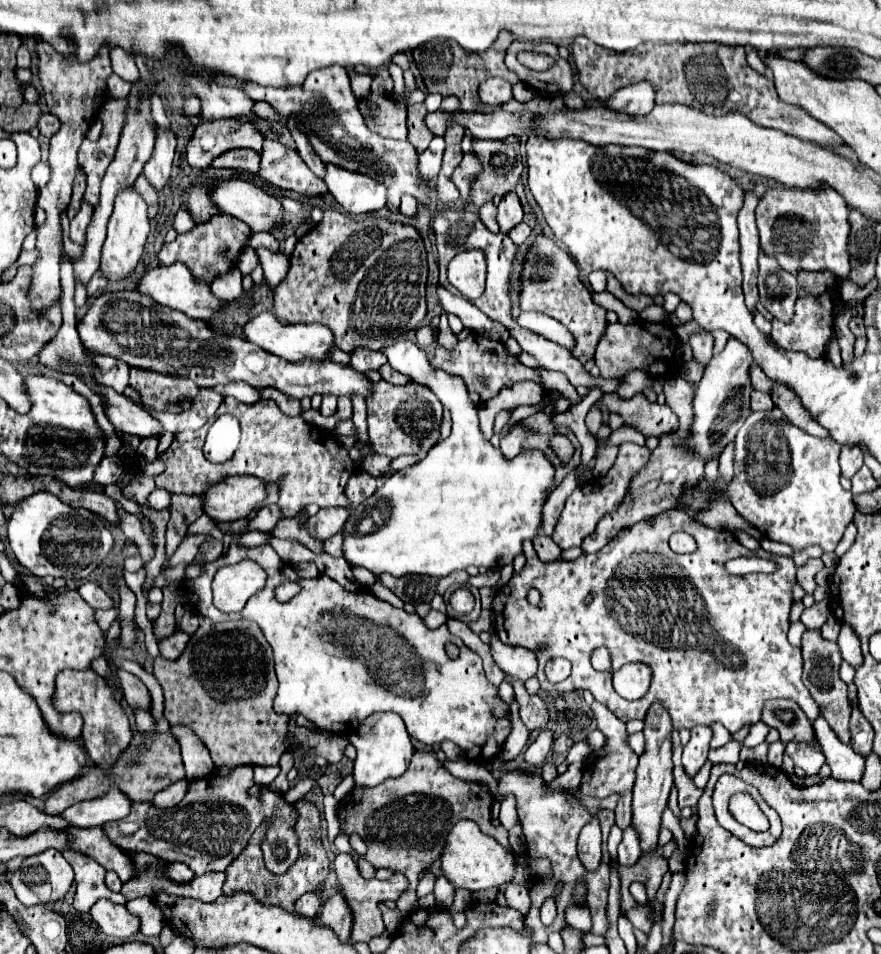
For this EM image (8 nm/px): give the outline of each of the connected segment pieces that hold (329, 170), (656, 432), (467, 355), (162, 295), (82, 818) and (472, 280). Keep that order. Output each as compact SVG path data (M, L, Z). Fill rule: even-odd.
M324 164L324 182L334 200L350 212L376 212L386 206L388 188L378 180L368 180L360 172L348 172L348 168L336 168L336 164Z
M612 392L612 396L602 396L596 406L600 410L608 410L610 414L622 416L626 426L636 428L644 436L662 436L678 428L676 414L666 404L650 402L644 394L620 398Z
M470 336L466 340L460 340L458 346L452 352L444 350L442 346L438 346L436 348L436 356L432 360L432 366L434 368L442 368L444 372L460 376L466 382L468 392L470 392L474 402L484 402L484 400L496 396L502 386L512 386L514 382L520 382L520 380L538 382L538 376L534 374L534 370L522 366L518 362L518 358L510 356L500 342L494 342L490 338L484 338L484 336ZM480 376L484 378L484 382L480 380Z
M170 264L170 266L154 266L154 268L146 268L146 272L142 274L142 278L138 280L136 284L136 290L142 292L142 294L148 294L152 296L158 304L162 306L168 306L168 308L174 308L174 310L180 310L184 312L186 316L190 318L212 318L216 312L222 310L222 304L212 296L210 292L210 286L206 286L204 282L198 282L186 264Z
M112 788L106 796L94 798L88 802L74 804L72 808L66 808L62 812L64 820L76 828L90 828L90 826L102 826L110 820L126 818L130 812L130 798L124 796L120 790Z
M468 250L458 254L448 266L448 280L468 300L476 300L484 292L486 260L480 250Z

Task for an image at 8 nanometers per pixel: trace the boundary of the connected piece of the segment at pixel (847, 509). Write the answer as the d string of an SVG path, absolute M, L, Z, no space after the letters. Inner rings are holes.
M752 412L736 434L734 480L728 488L728 498L736 512L742 514L752 526L756 526L766 538L784 542L792 546L794 552L800 552L808 546L820 546L824 552L834 552L844 534L844 528L856 514L852 492L840 486L838 454L840 444L832 444L828 438L816 438L802 428L796 428L780 412Z

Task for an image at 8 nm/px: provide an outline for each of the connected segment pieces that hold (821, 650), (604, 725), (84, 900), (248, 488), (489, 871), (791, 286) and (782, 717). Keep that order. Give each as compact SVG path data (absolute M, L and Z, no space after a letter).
M806 630L804 636L802 636L802 656L804 656L804 676L802 676L802 680L804 680L806 688L810 690L812 698L820 706L822 716L826 718L830 728L836 732L836 736L844 744L848 744L850 742L848 722L850 722L852 704L848 700L848 686L846 686L846 682L838 674L840 664L842 664L842 656L840 656L838 644L824 640L820 636L820 630Z
M592 702L592 712L596 716L597 729L606 737L606 750L604 754L600 754L598 760L591 760L584 764L583 776L580 784L580 794L584 796L596 796L596 798L606 798L614 792L622 794L622 800L616 806L616 824L624 830L630 820L632 820L632 784L634 784L634 772L638 766L638 754L634 754L629 747L626 737L626 724L616 716L612 716L612 712L608 712L608 708L600 702Z
M64 850L62 854L72 864L74 874L76 874L74 908L78 912L86 914L92 908L92 904L100 898L108 898L108 900L116 902L118 894L108 890L108 886L104 884L106 870L98 862L94 862L92 858L88 858L84 854L76 854L76 852L70 852L70 850Z
M228 476L204 492L204 512L218 522L234 522L238 518L246 518L256 508L256 504L264 502L266 498L268 488L264 480L256 476Z
M460 820L446 836L446 846L440 854L440 868L456 890L466 888L476 892L510 882L514 876L514 856L512 852L502 848L492 836L488 838L484 832L480 832L474 820Z
M760 252L758 262L760 262L760 274L758 274L760 302L774 318L788 324L794 316L794 304L798 300L796 276L782 270L778 262L766 256L764 252Z
M770 700L770 702L766 702L764 712L762 712L762 720L768 726L778 728L782 744L804 742L816 750L822 750L812 722L804 716L804 710L794 700Z

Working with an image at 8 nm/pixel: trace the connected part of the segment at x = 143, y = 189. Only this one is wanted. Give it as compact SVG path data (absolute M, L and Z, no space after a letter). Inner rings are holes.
M140 174L138 176L138 180L136 180L136 188L138 188L138 192L142 194L142 198L146 200L146 204L148 204L148 215L149 218L154 218L159 210L159 195L148 182L146 182L146 178Z

